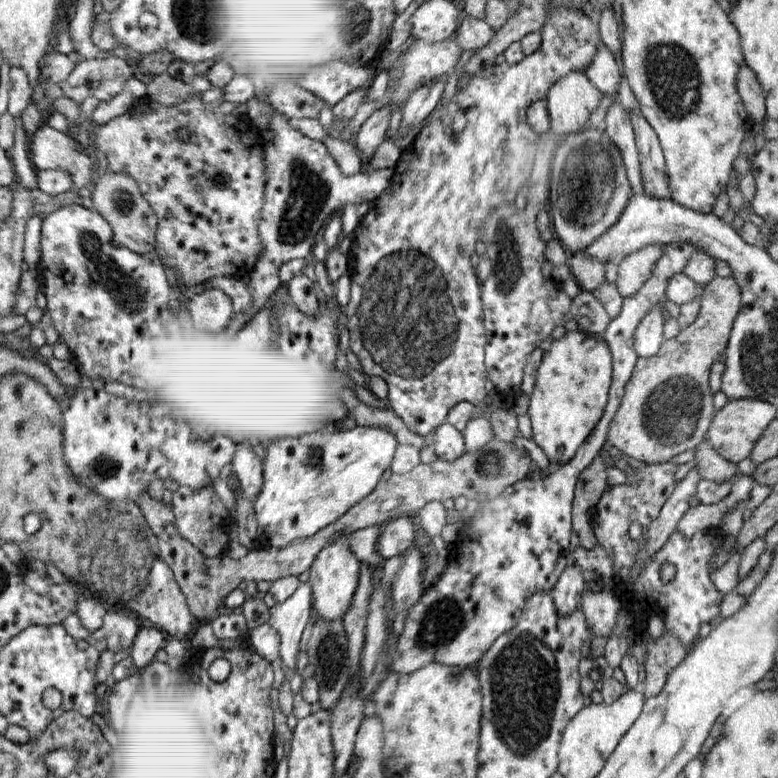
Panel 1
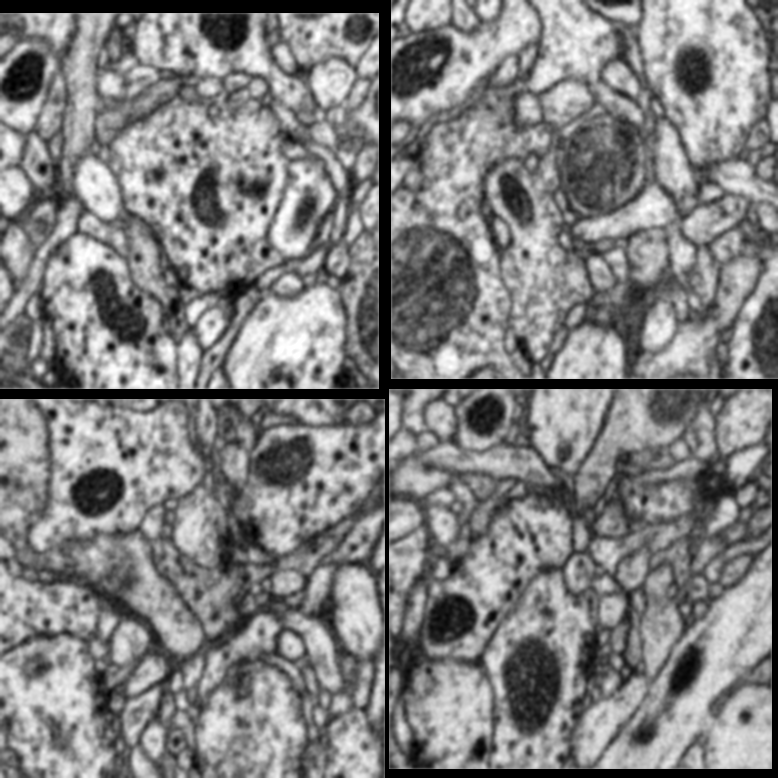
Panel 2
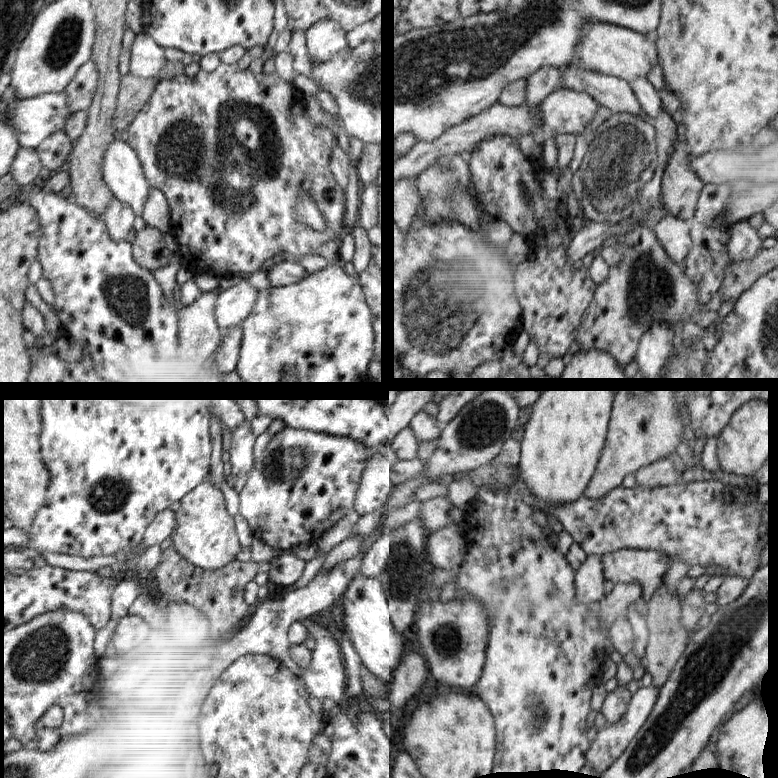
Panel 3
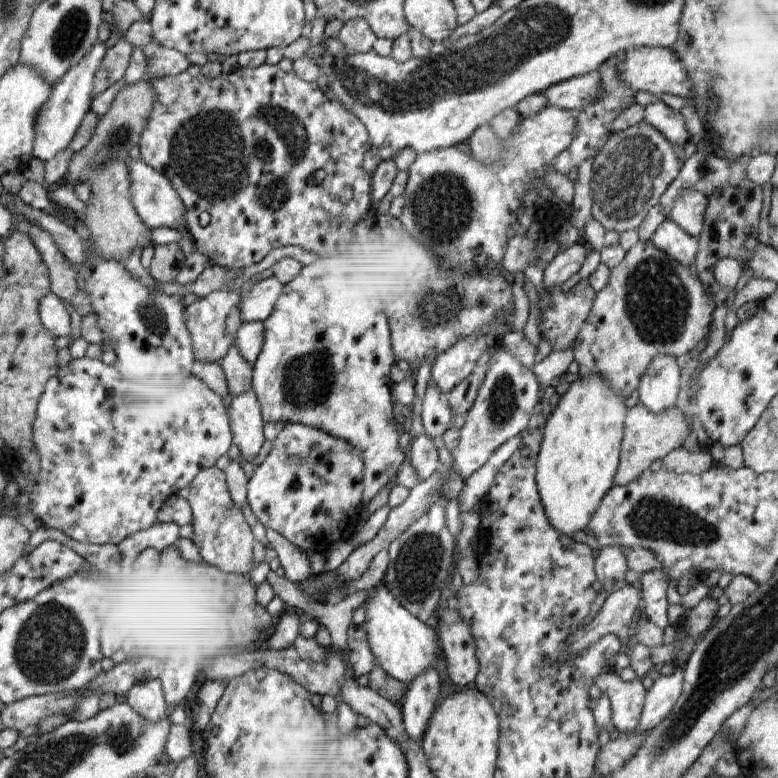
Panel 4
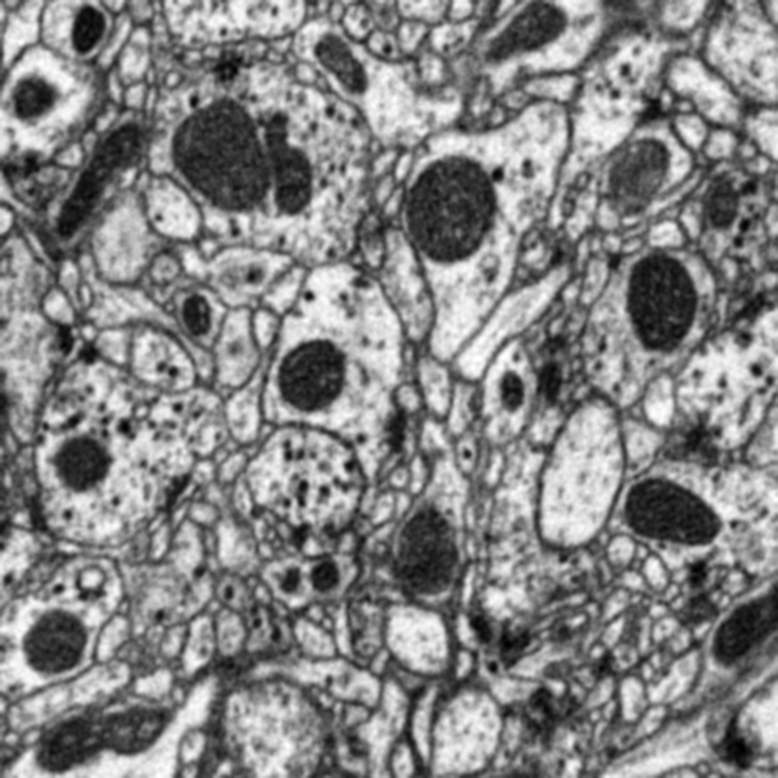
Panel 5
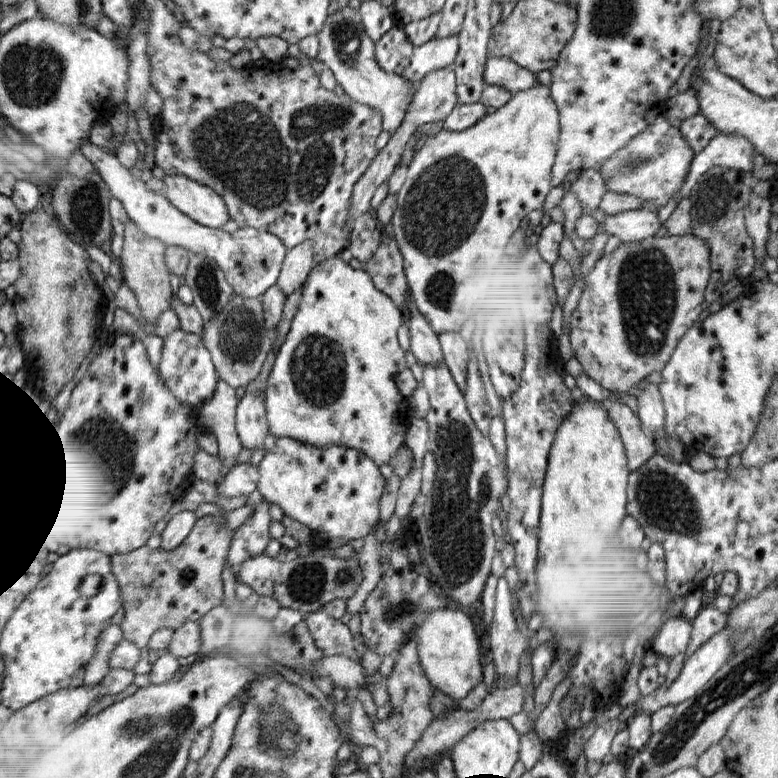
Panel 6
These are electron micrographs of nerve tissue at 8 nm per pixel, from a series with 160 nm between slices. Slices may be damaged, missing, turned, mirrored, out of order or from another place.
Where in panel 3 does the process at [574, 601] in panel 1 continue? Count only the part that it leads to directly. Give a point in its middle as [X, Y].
[589, 587]

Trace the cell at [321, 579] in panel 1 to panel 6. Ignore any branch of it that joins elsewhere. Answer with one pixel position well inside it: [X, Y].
[452, 659]

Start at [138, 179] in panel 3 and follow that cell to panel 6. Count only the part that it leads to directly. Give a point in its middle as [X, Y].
[200, 203]

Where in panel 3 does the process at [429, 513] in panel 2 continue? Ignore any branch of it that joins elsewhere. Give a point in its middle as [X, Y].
[447, 548]

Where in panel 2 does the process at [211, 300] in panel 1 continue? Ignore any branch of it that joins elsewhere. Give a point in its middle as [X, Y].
[211, 327]

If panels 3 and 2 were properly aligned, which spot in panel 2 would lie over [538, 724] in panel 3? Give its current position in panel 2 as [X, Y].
[540, 698]

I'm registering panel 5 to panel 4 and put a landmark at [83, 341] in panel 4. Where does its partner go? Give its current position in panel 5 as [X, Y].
[78, 342]

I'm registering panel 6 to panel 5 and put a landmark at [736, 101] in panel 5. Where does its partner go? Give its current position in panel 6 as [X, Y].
[725, 101]

